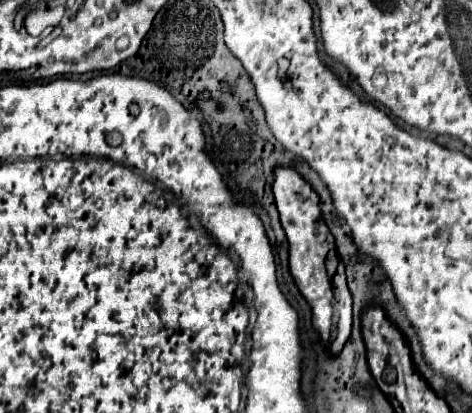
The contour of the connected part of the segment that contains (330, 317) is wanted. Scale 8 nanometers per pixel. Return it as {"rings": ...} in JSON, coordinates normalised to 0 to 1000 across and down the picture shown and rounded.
{"rings":[[[591,402],[578,412],[578,426],[583,494],[612,581],[612,654],[629,697],[663,746],[663,794],[714,857],[744,809],[744,712],[731,678],[731,644],[710,605],[710,576],[680,528],[676,475],[659,460],[655,441],[646,441],[646,431],[638,431],[621,407]]]}

